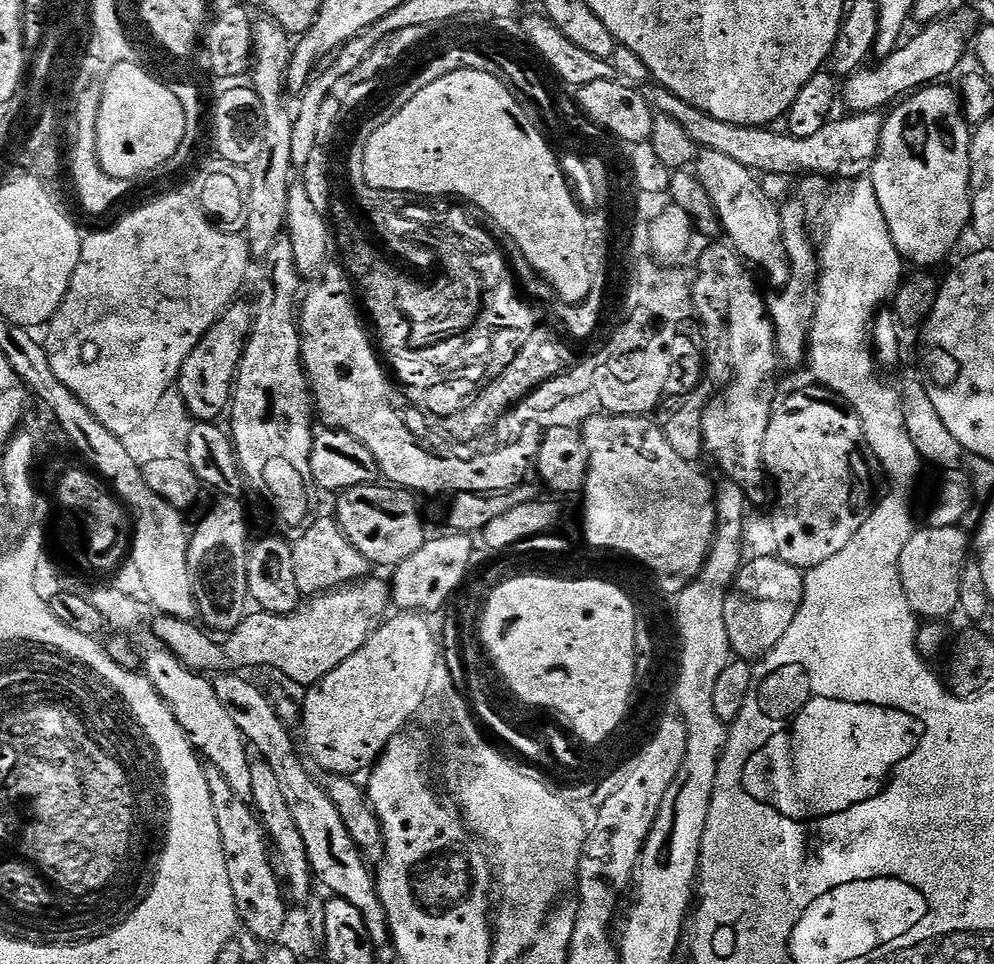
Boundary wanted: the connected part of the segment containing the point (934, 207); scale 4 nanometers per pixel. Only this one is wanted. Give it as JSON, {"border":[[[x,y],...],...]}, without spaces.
{"border":[[[937,82],[927,85],[901,99],[884,116],[884,125],[881,127],[880,144],[877,146],[876,157],[871,162],[870,179],[874,186],[874,194],[878,198],[878,206],[882,206],[882,218],[886,218],[886,226],[890,230],[890,238],[894,246],[900,251],[901,257],[912,266],[932,266],[940,264],[952,252],[952,247],[960,240],[964,228],[969,227],[972,219],[972,187],[970,186],[970,146],[972,145],[973,125],[965,116],[961,93],[955,87],[943,88],[943,83]]]}

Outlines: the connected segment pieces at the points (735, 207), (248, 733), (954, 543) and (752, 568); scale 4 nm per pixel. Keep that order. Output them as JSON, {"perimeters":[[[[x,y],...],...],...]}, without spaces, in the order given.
{"perimeters":[[[[701,148],[694,164],[694,177],[707,193],[720,219],[727,243],[740,253],[753,269],[761,268],[764,276],[775,286],[792,279],[792,262],[784,245],[784,218],[781,205],[775,204],[773,193],[760,185],[761,177],[729,158],[719,150]]],[[[219,673],[213,677],[215,693],[219,701],[230,713],[230,718],[237,723],[245,740],[267,762],[281,783],[282,794],[293,811],[298,830],[306,844],[307,856],[311,862],[312,873],[335,896],[340,896],[362,910],[366,926],[370,926],[370,934],[377,946],[389,943],[388,919],[381,896],[377,892],[375,875],[367,868],[367,861],[353,838],[338,808],[330,801],[323,785],[312,778],[306,770],[296,748],[296,744],[288,730],[289,725],[280,717],[279,711],[269,698],[250,681],[237,673]]],[[[963,527],[934,528],[913,531],[910,542],[902,550],[900,559],[900,581],[912,611],[925,621],[948,618],[960,606],[958,590],[964,566],[969,559],[968,536]]],[[[775,554],[751,560],[741,567],[736,576],[726,598],[724,613],[726,634],[730,638],[733,653],[739,659],[756,662],[767,652],[774,650],[774,646],[782,642],[782,634],[790,630],[790,622],[794,622],[804,597],[805,573],[782,562]]]]}

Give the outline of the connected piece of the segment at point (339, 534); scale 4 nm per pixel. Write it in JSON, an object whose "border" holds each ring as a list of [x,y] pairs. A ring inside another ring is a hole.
{"border":[[[313,519],[297,535],[301,536],[292,544],[300,589],[308,591],[309,588],[309,593],[323,594],[331,592],[334,588],[343,588],[346,584],[354,584],[357,580],[365,579],[369,575],[369,560],[348,541],[348,535],[340,529],[335,519],[315,520]]]}

